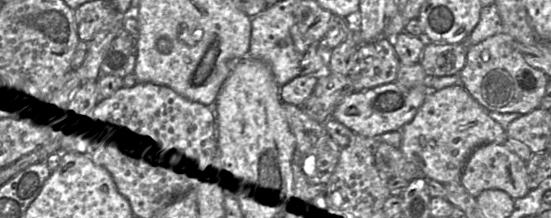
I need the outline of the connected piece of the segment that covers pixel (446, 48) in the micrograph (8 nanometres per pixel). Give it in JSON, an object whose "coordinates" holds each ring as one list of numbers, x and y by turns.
{"coordinates":[[427,42,420,64,428,77,458,74,465,65,466,49,462,44]]}

